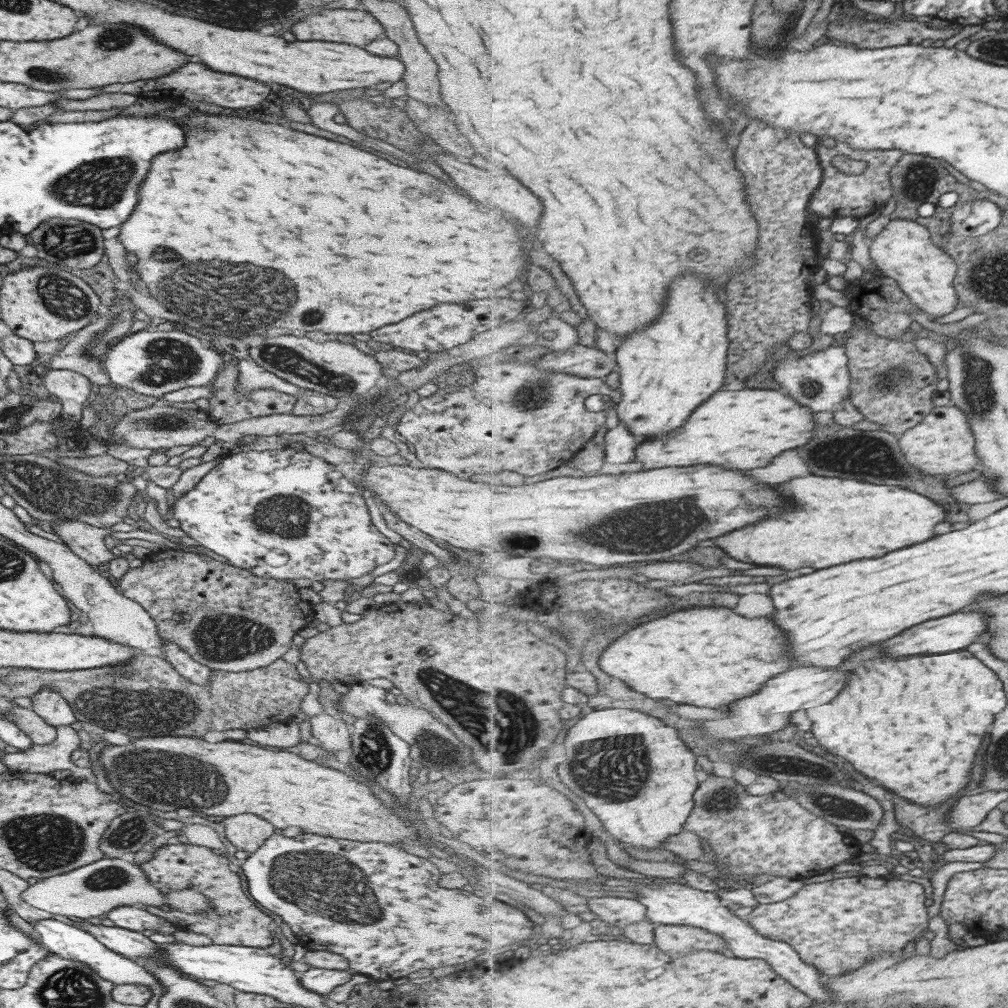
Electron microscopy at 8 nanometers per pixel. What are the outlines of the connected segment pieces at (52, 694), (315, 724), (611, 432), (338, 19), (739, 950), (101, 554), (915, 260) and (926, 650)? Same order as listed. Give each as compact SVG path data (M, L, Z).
M41 687L30 696L31 710L51 726L67 726L74 722L74 714L59 691Z
M319 713L309 719L310 733L319 746L336 754L350 748L350 726L343 723L337 716Z
M619 424L607 430L604 449L606 462L611 464L629 464L635 460L635 448L639 446L639 436L635 436L625 424Z
M363 8L357 9L323 9L313 15L303 17L297 23L291 25L289 31L295 36L295 41L317 40L325 42L334 42L341 44L350 44L359 48L364 48L373 39L380 38L383 35L383 27L374 16Z
M649 881L649 886L637 885L635 893L637 899L647 906L647 920L652 923L695 926L708 930L723 938L729 946L729 952L735 957L766 960L779 976L800 988L807 996L819 1002L831 1002L831 996L825 988L827 980L814 964L807 964L787 941L769 939L759 933L747 918L735 916L733 908L721 900L717 893L705 892L686 884L664 884L660 881Z
M67 520L53 522L51 529L75 556L92 568L97 568L101 562L108 562L113 557L103 543L105 535L110 534L108 528L105 530L78 520Z
M891 220L869 246L871 260L880 272L893 278L910 302L931 317L942 317L959 308L955 288L958 266L955 260L935 246L929 228L914 220Z
M959 612L959 614L951 614L947 618L941 618L941 620L929 620L925 624L915 626L915 628L909 628L907 632L901 632L899 636L883 642L881 648L882 652L893 656L893 658L915 656L915 654L945 655L966 649L985 630L987 630L987 620L985 620L983 614L979 614L979 612L969 612L969 614L967 612Z

